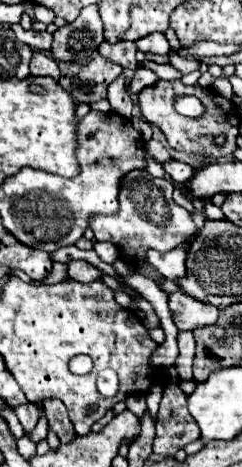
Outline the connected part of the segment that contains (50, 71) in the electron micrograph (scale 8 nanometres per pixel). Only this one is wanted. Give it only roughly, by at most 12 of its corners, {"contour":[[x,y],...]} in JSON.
{"contour":[[43,53],[31,59],[31,75],[49,75],[57,81],[59,67]]}

